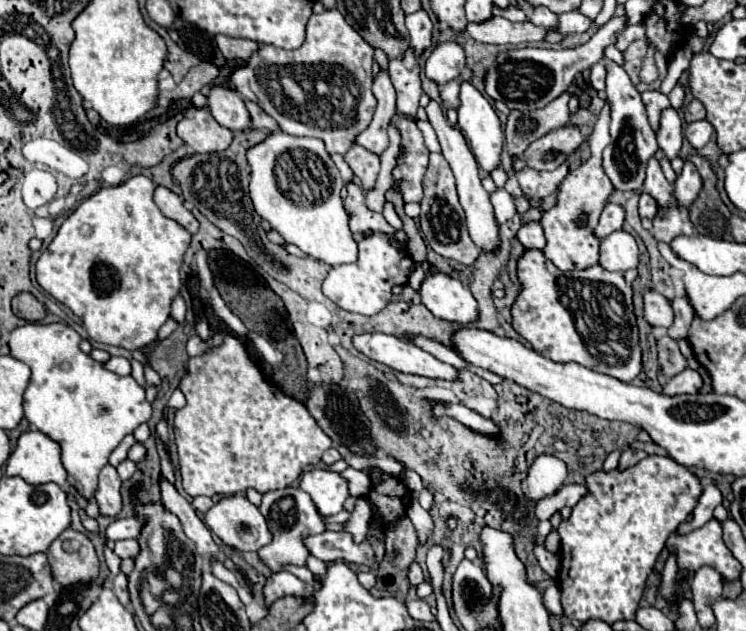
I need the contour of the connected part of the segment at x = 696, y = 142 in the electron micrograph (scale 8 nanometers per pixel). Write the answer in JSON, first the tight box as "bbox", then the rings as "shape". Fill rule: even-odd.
{"bbox":[685,120,713,150],"shape":[[[707,120],[691,122],[691,124],[687,124],[687,128],[685,128],[685,138],[691,142],[691,146],[693,146],[695,150],[703,148],[703,146],[709,142],[711,134],[713,134],[713,126],[711,126],[711,122],[707,122]]]}

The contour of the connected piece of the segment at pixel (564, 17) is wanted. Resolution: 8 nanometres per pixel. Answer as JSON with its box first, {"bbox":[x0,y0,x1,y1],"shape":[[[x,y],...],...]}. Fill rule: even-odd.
{"bbox":[557,12,591,34],"shape":[[[567,12],[567,14],[561,14],[559,16],[559,24],[557,24],[557,30],[561,34],[571,34],[571,32],[577,32],[577,34],[583,34],[587,28],[591,26],[591,18],[583,16],[581,12]]]}

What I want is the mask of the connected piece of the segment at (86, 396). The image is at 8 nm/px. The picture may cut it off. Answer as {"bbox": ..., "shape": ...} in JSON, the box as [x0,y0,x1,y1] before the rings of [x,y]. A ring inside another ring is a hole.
{"bbox":[9,322,151,498],"shape":[[[29,322],[11,332],[9,350],[11,356],[25,362],[31,368],[31,380],[23,396],[23,410],[29,424],[47,436],[55,438],[61,444],[61,460],[67,470],[67,480],[81,492],[85,498],[93,498],[97,488],[97,474],[107,464],[109,454],[119,446],[119,442],[131,434],[141,422],[147,422],[151,416],[151,404],[145,400],[145,388],[135,382],[133,376],[119,376],[103,368],[101,362],[95,362],[89,354],[79,348],[81,336],[67,324],[53,322]]]}

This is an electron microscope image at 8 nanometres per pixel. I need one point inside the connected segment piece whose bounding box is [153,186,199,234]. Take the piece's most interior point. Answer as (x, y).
(171, 205)

